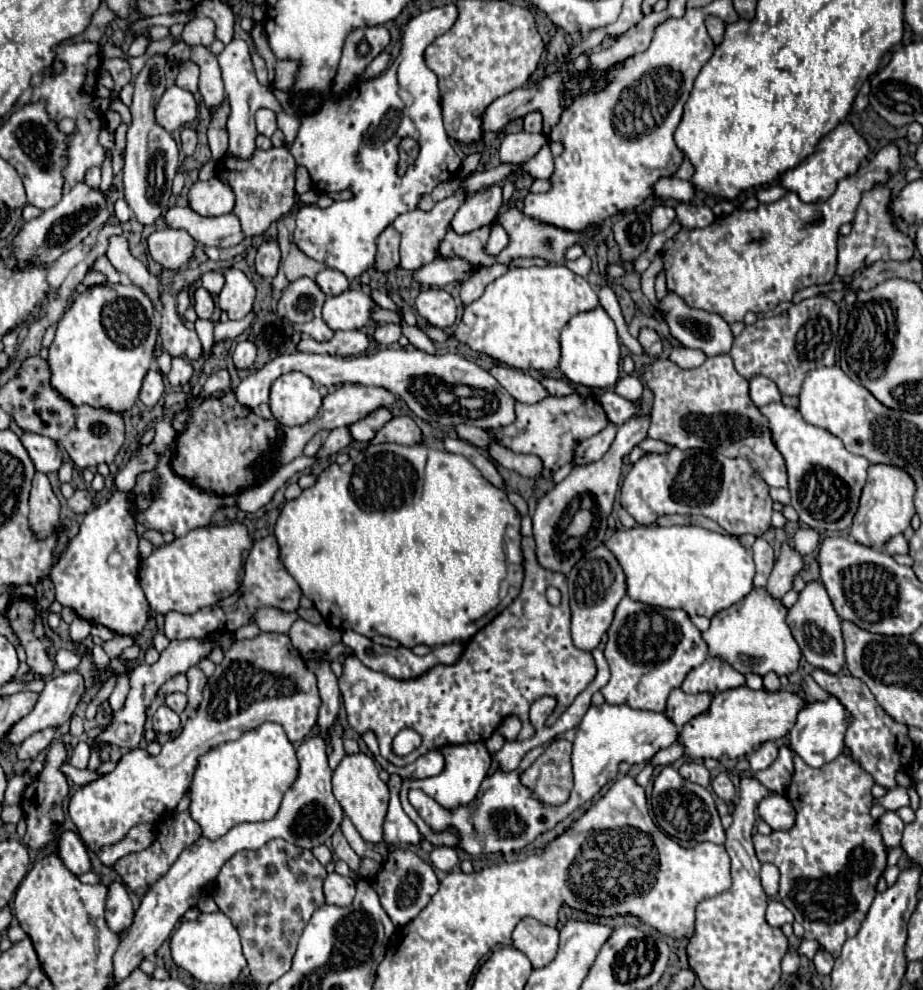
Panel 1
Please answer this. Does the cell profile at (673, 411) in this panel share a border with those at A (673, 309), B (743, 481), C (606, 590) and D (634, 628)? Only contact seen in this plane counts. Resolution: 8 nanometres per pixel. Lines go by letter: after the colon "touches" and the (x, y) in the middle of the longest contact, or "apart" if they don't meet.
A: touches (716, 355)
B: touches (728, 457)
C: apart
D: apart

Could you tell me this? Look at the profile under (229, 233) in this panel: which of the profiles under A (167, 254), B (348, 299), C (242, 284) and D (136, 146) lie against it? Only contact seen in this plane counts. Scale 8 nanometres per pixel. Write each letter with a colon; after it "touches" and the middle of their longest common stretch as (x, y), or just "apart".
A: touches (182, 229)
B: apart
C: apart
D: touches (165, 211)

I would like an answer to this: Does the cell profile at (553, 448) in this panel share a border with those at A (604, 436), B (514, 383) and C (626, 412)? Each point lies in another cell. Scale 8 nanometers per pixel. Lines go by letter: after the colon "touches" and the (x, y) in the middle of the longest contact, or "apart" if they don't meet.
A: touches (586, 439)
B: touches (533, 403)
C: touches (604, 410)

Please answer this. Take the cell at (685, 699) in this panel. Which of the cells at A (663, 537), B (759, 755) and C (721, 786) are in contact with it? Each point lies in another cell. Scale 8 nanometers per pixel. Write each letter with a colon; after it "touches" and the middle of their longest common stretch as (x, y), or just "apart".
A: apart
B: apart
C: apart

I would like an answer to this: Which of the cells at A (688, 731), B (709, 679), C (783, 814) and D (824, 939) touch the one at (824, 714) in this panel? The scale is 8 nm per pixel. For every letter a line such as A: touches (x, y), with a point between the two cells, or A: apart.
A: touches (796, 719)
B: apart
C: apart
D: touches (816, 767)

